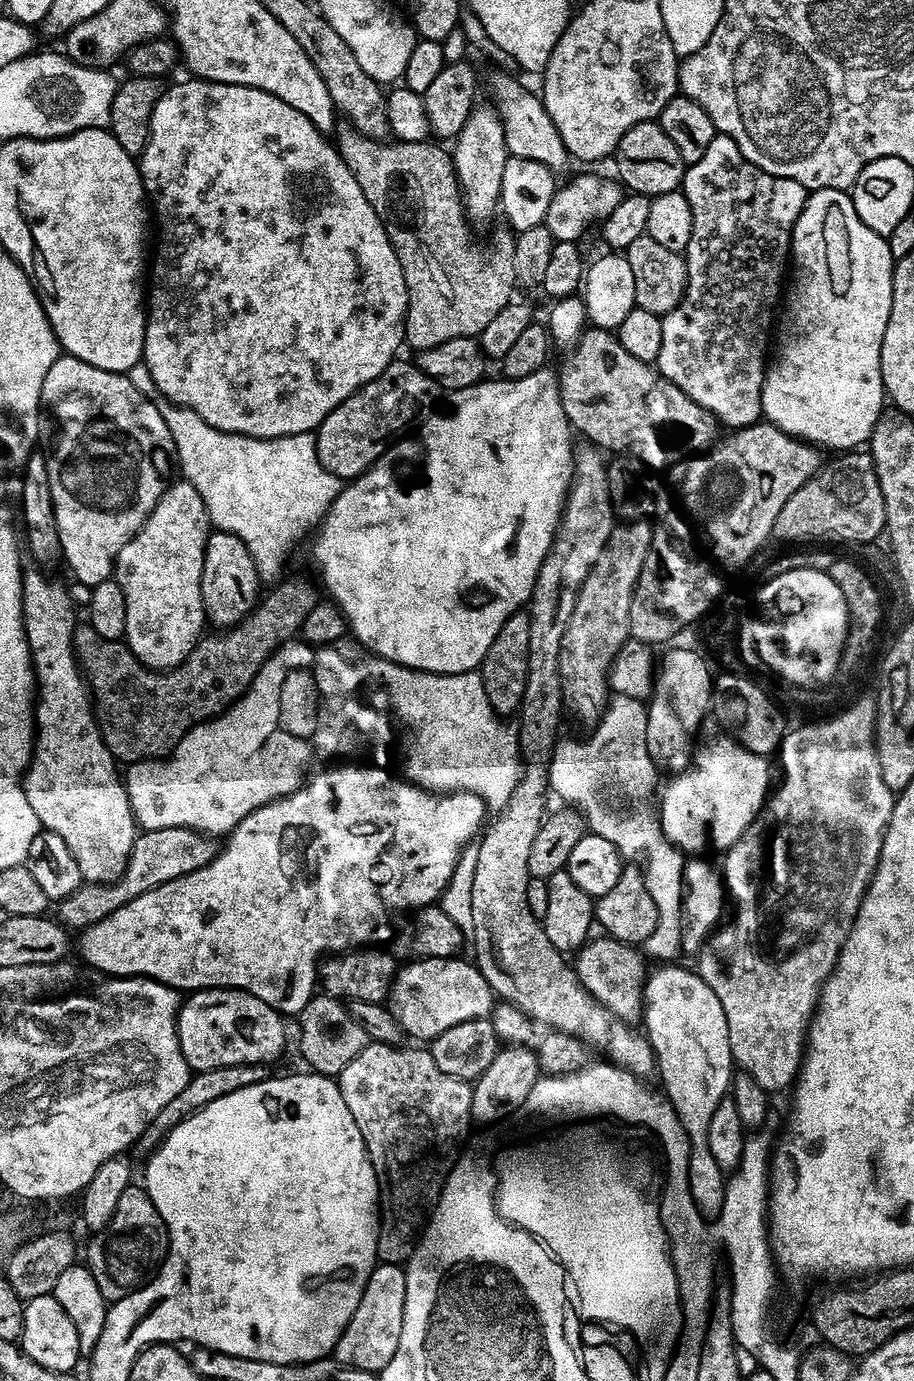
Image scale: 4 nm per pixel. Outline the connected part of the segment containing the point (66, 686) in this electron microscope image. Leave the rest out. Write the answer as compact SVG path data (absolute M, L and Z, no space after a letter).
M25 571L22 586L24 629L32 651L32 666L38 685L38 695L34 700L32 760L28 764L28 771L24 773L26 798L34 814L38 814L41 829L58 834L58 838L66 842L70 854L74 854L81 881L108 884L118 879L122 870L126 870L130 850L138 835L138 825L128 801L128 792L124 788L121 769L116 769L119 768L118 762L110 754L100 728L96 725L92 694L88 691L88 682L84 679L76 652L72 649L72 639L78 627L78 608L72 603L64 584L47 580L43 571L35 571Z

